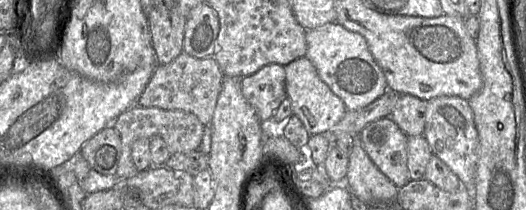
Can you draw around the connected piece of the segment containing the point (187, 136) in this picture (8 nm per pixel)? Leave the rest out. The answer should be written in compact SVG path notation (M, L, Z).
M135 105L119 115L114 123L115 129L121 136L121 156L116 176L127 179L136 176L139 172L132 160L132 144L139 138L160 136L166 142L170 155L195 151L198 149L203 136L203 125L196 115L183 110L164 110L158 107L142 107Z

